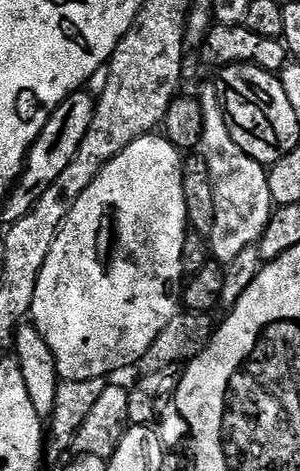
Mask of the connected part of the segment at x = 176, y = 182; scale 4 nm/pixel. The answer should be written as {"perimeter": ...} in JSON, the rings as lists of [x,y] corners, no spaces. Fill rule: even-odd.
{"perimeter":[[[156,133],[144,134],[139,140],[127,144],[127,148],[123,148],[123,152],[119,152],[119,156],[115,156],[115,160],[111,160],[103,167],[99,176],[95,176],[95,180],[87,188],[87,192],[83,192],[83,196],[79,196],[79,200],[75,200],[75,208],[71,208],[67,220],[63,220],[63,224],[55,236],[55,244],[51,244],[51,252],[47,252],[47,264],[43,264],[43,272],[39,272],[39,284],[35,284],[35,296],[31,311],[31,322],[42,334],[47,346],[51,348],[62,379],[108,379],[109,374],[123,369],[124,366],[136,367],[140,363],[141,357],[151,348],[151,344],[155,344],[159,332],[163,332],[163,328],[167,328],[167,324],[179,313],[179,299],[183,294],[183,279],[186,277],[183,268],[183,244],[185,235],[191,230],[187,216],[187,200],[183,200],[182,161],[182,151],[178,150],[168,138],[158,136]]]}

